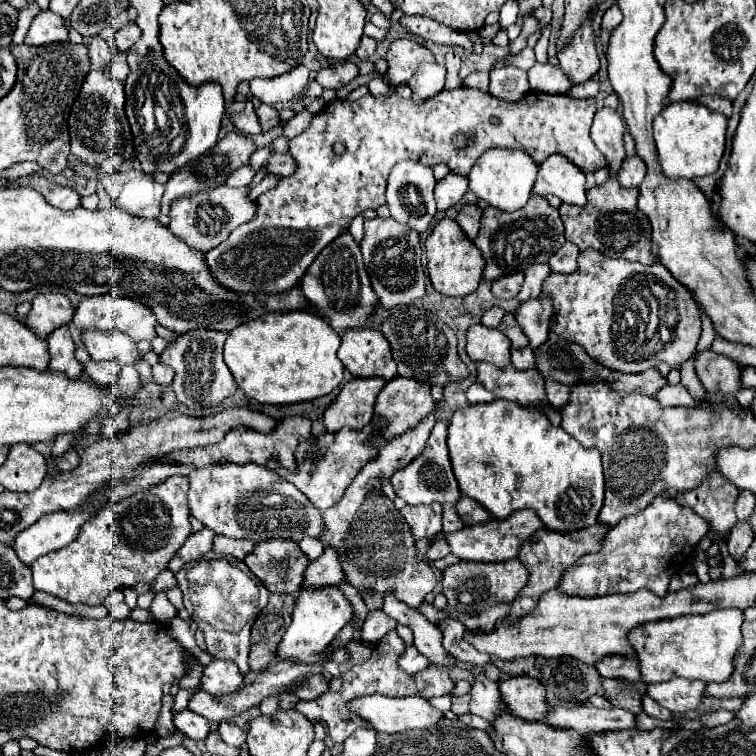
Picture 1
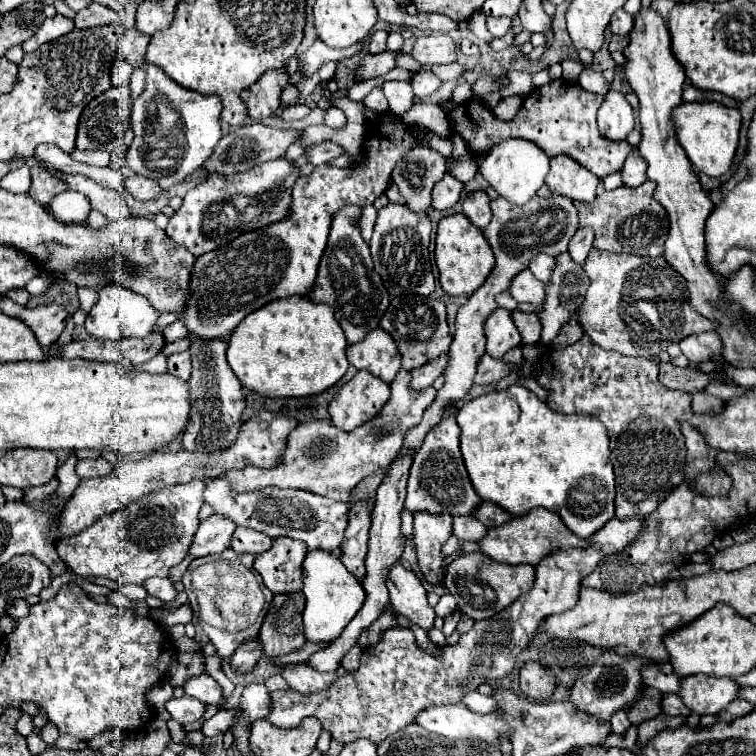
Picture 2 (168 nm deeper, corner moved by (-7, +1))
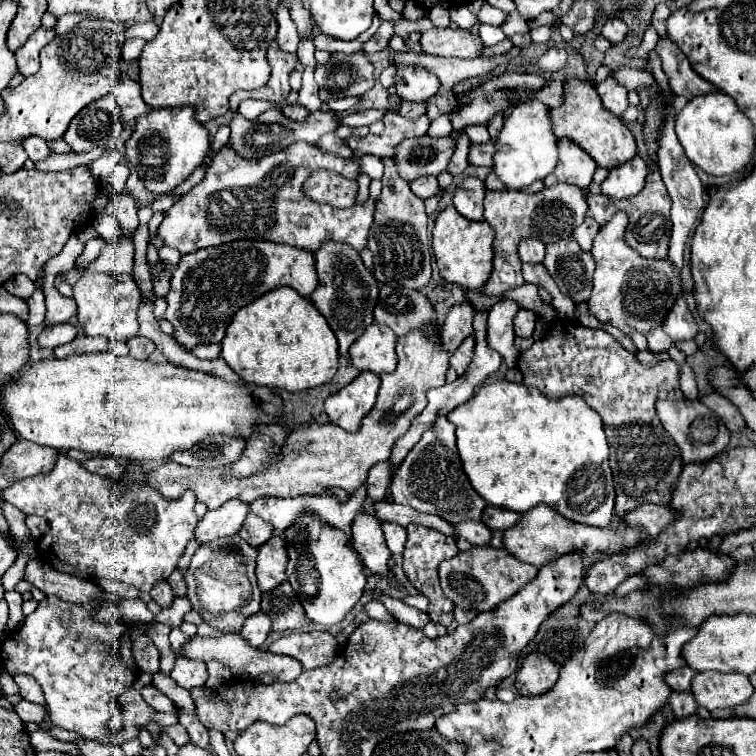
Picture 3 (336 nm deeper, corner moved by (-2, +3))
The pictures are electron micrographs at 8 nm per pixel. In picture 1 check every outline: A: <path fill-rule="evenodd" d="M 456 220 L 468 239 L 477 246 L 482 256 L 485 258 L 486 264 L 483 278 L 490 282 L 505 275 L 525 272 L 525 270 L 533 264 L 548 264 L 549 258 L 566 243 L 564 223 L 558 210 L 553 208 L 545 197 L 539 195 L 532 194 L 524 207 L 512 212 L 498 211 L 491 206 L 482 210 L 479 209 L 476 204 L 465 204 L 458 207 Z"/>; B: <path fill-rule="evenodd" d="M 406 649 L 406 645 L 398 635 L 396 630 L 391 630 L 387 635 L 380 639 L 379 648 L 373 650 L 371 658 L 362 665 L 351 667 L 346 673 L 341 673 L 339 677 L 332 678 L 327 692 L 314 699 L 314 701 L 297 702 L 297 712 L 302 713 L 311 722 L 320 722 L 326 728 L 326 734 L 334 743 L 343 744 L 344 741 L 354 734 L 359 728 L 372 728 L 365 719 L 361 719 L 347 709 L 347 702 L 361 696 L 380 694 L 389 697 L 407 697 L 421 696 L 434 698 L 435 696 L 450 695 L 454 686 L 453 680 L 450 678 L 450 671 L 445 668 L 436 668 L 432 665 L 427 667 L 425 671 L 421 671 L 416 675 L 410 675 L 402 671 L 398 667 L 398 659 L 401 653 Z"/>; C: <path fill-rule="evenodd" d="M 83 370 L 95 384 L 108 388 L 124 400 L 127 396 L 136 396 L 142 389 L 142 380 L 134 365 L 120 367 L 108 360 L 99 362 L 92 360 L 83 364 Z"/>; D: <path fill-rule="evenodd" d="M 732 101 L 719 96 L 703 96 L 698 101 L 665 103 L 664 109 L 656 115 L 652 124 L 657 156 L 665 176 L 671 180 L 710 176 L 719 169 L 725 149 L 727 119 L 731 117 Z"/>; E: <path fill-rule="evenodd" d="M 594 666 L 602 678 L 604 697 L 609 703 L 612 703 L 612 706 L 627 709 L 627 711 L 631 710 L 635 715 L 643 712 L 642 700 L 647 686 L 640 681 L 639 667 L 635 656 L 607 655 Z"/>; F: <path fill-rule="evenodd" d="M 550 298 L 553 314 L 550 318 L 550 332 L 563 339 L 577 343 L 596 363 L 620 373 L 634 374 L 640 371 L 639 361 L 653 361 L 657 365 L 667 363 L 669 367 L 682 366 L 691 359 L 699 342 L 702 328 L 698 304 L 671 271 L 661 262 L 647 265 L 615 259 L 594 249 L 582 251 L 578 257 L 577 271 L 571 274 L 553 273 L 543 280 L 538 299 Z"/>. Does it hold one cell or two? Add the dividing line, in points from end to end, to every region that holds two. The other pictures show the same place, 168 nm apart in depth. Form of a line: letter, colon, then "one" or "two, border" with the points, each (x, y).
A: two, border (482, 210), (478, 232), (472, 239), (472, 242)
B: one
C: two, border (121, 367), (116, 384), (109, 389)
D: two, border (697, 102), (701, 102), (710, 110), (718, 111), (728, 117)
E: two, border (602, 678), (621, 677), (628, 680), (639, 680)
F: one

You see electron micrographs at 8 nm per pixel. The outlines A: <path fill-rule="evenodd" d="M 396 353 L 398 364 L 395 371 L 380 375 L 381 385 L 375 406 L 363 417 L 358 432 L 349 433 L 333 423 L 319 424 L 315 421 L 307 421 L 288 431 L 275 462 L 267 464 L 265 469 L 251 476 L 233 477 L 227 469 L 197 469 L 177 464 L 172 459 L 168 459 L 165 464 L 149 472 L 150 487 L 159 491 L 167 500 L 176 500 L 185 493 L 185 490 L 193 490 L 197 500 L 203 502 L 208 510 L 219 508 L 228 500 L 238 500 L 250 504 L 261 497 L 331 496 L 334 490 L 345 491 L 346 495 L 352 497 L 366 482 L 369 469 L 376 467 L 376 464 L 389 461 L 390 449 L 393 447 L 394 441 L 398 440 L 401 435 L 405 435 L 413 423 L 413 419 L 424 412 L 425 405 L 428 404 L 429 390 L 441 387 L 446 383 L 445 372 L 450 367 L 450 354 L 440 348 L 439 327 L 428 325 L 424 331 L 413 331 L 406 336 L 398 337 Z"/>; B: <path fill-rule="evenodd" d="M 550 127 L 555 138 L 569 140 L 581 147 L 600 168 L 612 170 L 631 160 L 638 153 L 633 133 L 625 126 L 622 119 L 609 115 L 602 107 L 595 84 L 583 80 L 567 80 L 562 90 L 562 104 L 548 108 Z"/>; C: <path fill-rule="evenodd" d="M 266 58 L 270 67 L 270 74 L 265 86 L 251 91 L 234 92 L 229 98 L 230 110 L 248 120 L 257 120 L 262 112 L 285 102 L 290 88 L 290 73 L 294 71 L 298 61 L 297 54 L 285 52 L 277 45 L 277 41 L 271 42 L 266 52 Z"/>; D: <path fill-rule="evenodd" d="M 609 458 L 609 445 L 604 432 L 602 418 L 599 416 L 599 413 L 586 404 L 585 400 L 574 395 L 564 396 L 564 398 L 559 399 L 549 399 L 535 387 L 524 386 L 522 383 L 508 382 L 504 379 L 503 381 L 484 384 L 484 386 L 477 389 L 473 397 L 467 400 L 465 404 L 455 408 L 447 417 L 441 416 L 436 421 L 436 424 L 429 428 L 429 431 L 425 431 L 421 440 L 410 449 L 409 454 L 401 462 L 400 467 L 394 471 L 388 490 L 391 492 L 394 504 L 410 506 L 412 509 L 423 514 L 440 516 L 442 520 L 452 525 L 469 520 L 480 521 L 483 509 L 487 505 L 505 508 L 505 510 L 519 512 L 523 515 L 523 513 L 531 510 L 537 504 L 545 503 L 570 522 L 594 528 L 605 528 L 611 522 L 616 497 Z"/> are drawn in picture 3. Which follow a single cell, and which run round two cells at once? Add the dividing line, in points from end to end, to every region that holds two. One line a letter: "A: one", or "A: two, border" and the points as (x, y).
A: one
B: one
C: two, border (274, 105), (264, 99), (249, 98), (239, 105), (237, 112)
D: two, border (445, 417), (455, 428), (455, 444), (466, 478), (474, 491), (488, 504)

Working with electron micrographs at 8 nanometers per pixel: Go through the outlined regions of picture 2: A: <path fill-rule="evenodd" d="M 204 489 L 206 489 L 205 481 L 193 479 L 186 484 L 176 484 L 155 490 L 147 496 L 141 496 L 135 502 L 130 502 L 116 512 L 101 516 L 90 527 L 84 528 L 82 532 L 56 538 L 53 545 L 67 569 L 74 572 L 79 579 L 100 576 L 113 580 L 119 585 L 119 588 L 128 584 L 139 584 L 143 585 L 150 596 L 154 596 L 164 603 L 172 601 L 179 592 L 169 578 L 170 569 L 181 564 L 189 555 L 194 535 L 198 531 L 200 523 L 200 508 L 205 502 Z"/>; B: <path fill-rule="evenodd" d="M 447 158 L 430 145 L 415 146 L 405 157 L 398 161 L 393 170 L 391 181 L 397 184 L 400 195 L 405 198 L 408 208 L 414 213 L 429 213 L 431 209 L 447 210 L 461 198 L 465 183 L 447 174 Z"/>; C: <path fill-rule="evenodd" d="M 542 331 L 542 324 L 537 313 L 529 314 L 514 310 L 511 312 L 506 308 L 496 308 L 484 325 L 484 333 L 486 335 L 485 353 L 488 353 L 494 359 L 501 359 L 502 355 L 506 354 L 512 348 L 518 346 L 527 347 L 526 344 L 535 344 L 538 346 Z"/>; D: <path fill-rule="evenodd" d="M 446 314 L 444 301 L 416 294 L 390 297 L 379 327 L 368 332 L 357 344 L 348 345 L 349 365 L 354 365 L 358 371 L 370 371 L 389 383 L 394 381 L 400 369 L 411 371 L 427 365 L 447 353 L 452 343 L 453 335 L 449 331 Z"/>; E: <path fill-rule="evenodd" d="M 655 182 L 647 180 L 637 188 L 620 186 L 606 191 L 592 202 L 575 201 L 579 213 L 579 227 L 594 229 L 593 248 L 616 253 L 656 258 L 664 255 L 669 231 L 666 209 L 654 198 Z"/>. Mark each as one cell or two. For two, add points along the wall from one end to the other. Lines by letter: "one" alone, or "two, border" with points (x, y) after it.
A: two, border (168, 577), (153, 576), (147, 578), (143, 584)
B: two, border (446, 172), (431, 189), (431, 208)
C: two, border (511, 312), (510, 317), (517, 327), (522, 345)
D: two, border (378, 327), (381, 327), (396, 343), (401, 353), (401, 368)
E: one

